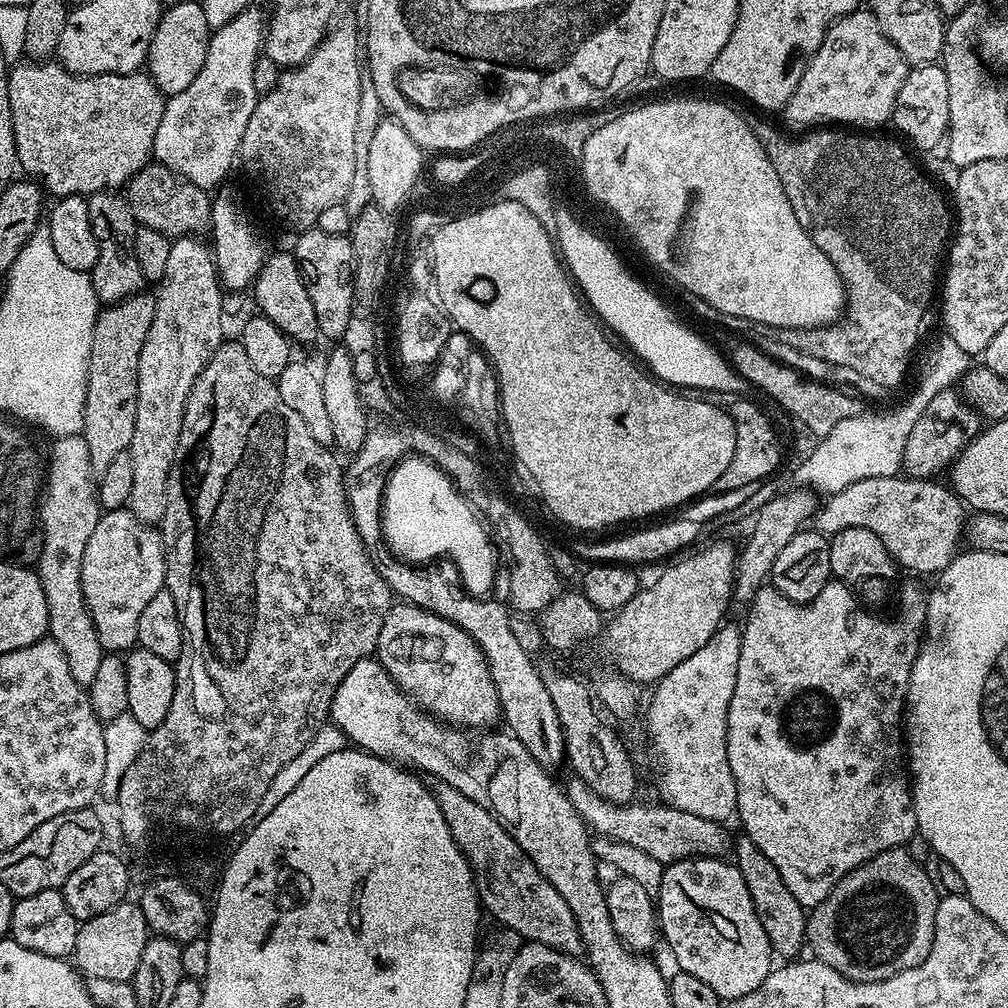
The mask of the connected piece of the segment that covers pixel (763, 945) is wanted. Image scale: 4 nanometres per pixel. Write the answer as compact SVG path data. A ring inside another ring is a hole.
M724 858L679 860L667 865L661 872L664 873L660 876L660 896L658 892L658 928L663 943L664 940L668 943L676 959L675 967L706 982L706 986L710 986L710 990L714 990L714 994L718 994L724 1002L758 990L774 967L774 953L754 910L750 890L746 890L746 882L742 882L742 874L735 863Z

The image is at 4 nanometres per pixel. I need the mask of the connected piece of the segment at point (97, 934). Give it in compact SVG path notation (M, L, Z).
M125 902L83 921L78 930L74 964L85 977L131 981L142 959L142 950L150 938L150 929L139 903Z

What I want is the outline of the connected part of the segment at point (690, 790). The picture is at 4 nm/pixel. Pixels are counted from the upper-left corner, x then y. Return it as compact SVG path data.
M731 622L725 623L710 638L710 642L706 642L706 646L702 646L702 650L698 650L698 654L690 654L690 658L686 658L686 662L678 662L678 666L674 666L674 670L670 670L670 674L666 674L660 680L657 680L651 689L652 701L648 704L648 736L652 739L652 748L656 751L656 760L660 763L660 792L663 803L670 805L678 810L686 810L686 814L698 814L698 818L710 818L721 822L728 822L733 819L736 810L736 783L734 782L734 774L730 770L730 762L726 758L726 726L728 725L728 711L730 710L730 698L734 698L734 686L738 682L738 654L742 650L742 638L740 637L741 629L736 628Z

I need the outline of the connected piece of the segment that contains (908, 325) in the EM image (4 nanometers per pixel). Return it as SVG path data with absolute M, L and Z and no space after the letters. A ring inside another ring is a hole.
M764 120L755 121L754 127L786 190L786 198L790 198L790 206L794 206L798 222L802 222L814 246L838 270L846 297L846 318L827 328L790 328L782 339L798 350L806 350L806 354L814 354L814 358L822 358L822 362L850 366L852 372L866 374L866 378L886 390L898 387L908 372L924 311L931 300L933 303L938 288L942 257L954 228L949 201L944 201L927 174L908 157L909 149L899 139L876 136L880 134L855 136L852 130L812 130L800 134L797 140L788 140L786 133Z

